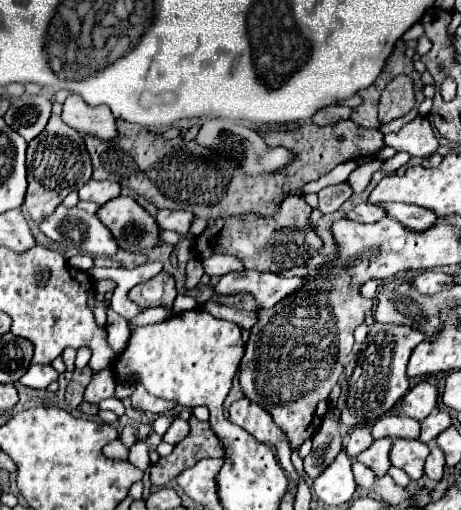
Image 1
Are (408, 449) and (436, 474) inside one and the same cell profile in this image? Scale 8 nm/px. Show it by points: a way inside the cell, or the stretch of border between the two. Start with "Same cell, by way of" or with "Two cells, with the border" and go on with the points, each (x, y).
Two cells, with the border (424, 474), (426, 459), (427, 456), (429, 456), (430, 454), (428, 443)

